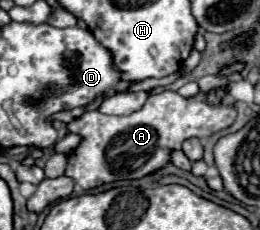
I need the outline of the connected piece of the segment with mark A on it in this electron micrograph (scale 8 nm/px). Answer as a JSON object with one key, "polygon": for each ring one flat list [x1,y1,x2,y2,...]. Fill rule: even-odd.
{"polygon":[[164,90,150,94,146,104,128,116,106,116,98,110,90,110,68,124,68,130,76,130,82,140,68,156,66,176,86,192,118,180,140,180,164,168,170,162,170,152,180,150,184,140,210,138,212,134,230,128,234,120,234,98,228,94,220,106,210,106,204,102,204,94,184,98,176,92]]}

